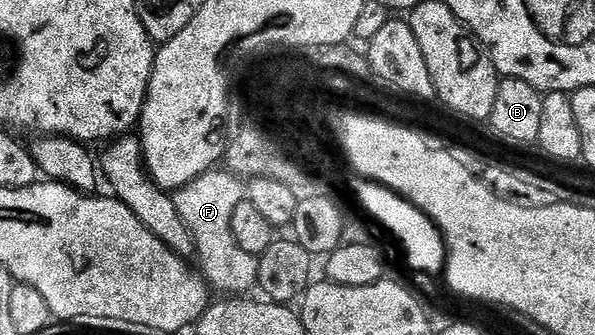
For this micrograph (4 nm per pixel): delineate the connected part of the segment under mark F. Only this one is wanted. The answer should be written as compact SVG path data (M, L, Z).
M228 170L204 172L187 186L176 189L173 196L179 218L183 218L187 230L191 230L195 260L205 283L210 289L217 291L218 288L221 294L233 298L252 293L249 291L257 288L259 274L258 257L242 250L235 242L235 234L231 234L231 214L235 214L235 206L239 206L239 202L246 199L246 196L247 188L242 177Z

